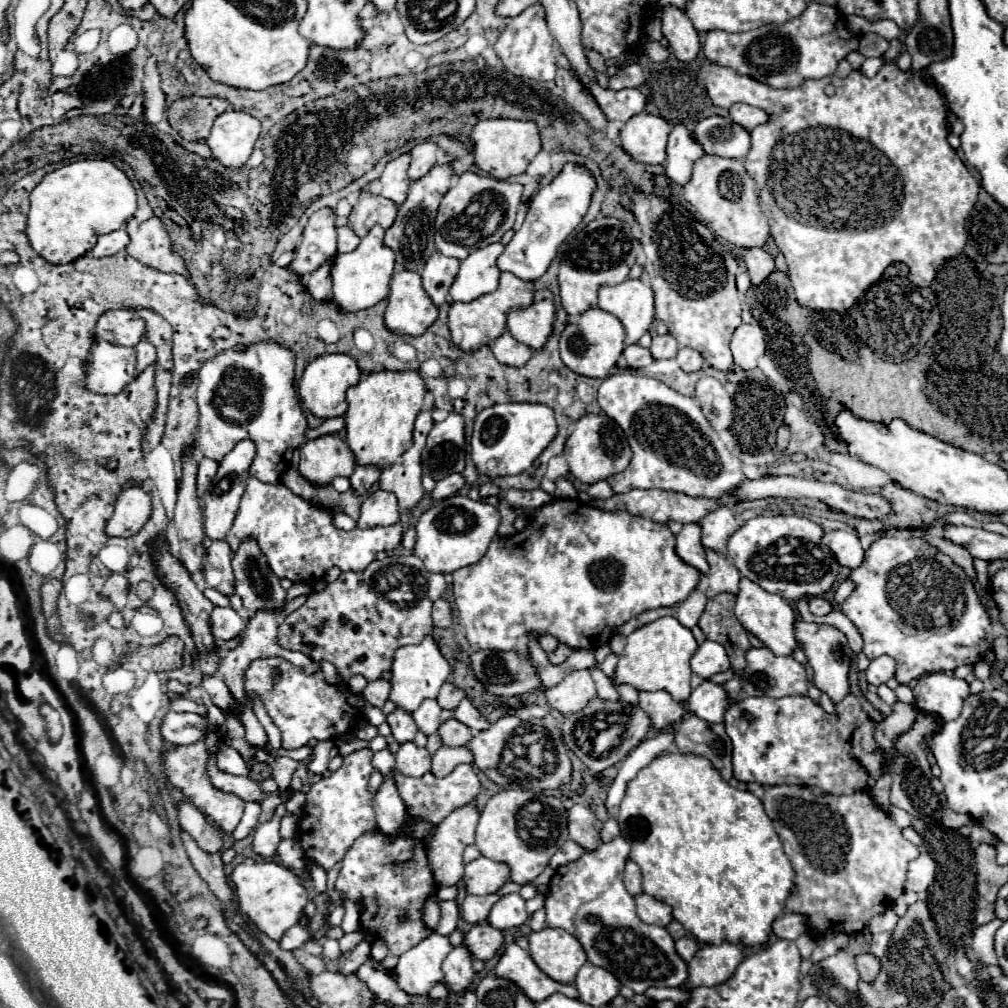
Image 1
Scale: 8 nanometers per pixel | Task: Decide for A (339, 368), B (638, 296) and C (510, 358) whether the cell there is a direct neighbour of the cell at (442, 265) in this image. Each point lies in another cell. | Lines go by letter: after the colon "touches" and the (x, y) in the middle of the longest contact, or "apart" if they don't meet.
A: apart
B: apart
C: apart

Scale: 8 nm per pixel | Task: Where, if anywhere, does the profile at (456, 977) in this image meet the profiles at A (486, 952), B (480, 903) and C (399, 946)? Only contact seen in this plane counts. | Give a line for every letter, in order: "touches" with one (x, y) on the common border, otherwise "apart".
A: touches (468, 950)
B: apart
C: apart

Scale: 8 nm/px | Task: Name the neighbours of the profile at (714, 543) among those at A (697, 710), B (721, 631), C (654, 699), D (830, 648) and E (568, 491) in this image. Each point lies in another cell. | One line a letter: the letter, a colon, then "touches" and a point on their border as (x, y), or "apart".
A: apart
B: apart
C: apart
D: apart
E: apart

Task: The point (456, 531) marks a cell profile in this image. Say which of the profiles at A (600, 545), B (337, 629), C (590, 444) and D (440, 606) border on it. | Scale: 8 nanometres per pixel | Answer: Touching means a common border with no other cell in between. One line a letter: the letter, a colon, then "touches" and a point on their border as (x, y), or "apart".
A: touches (475, 561)
B: touches (425, 567)
C: apart
D: apart

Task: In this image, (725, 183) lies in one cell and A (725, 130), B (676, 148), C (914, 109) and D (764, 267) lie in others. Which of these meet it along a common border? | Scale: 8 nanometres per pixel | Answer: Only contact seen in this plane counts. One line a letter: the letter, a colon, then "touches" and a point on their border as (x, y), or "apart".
A: touches (724, 156)
B: touches (692, 170)
C: touches (757, 196)
D: touches (753, 247)

